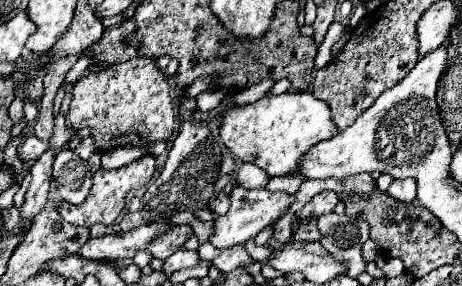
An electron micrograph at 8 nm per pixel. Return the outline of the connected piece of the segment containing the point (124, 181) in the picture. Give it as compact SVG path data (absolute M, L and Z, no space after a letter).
M146 154L146 156L142 156L142 158L138 158L138 160L130 162L130 164L126 164L126 166L122 166L122 168L116 168L116 170L98 170L98 172L94 174L94 178L92 178L92 190L90 190L88 198L86 198L80 206L72 206L72 204L68 204L68 202L62 202L62 204L58 206L60 216L62 216L66 222L74 224L74 226L86 226L86 228L90 228L90 226L94 226L94 224L110 226L110 224L118 218L118 214L122 212L124 202L126 202L126 196L128 196L134 188L140 188L140 186L144 186L146 182L152 180L152 176L156 174L156 168L158 168L156 164L158 164L156 156Z

